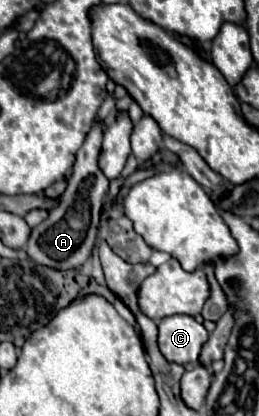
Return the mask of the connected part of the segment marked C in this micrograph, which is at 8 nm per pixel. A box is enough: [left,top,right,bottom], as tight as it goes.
[157,315,207,365]

